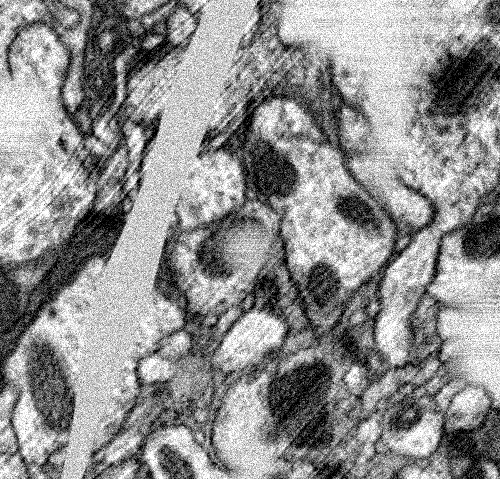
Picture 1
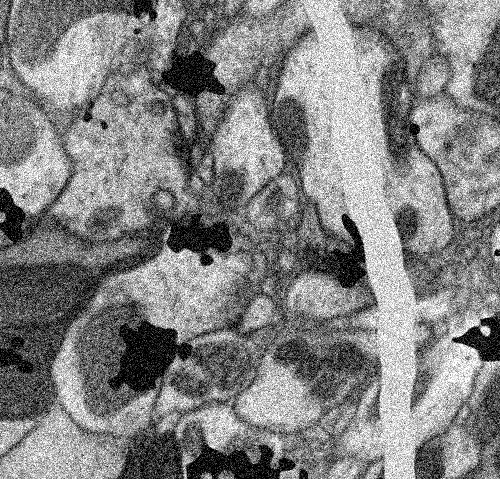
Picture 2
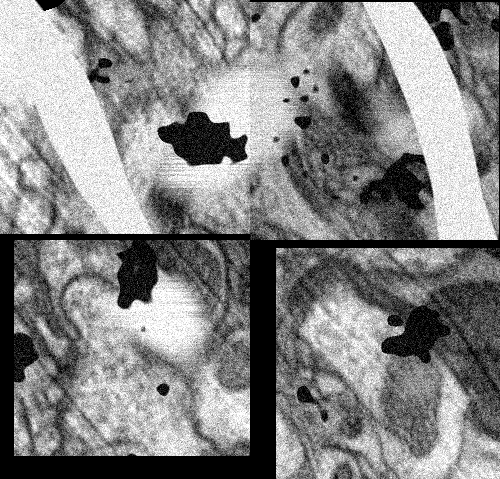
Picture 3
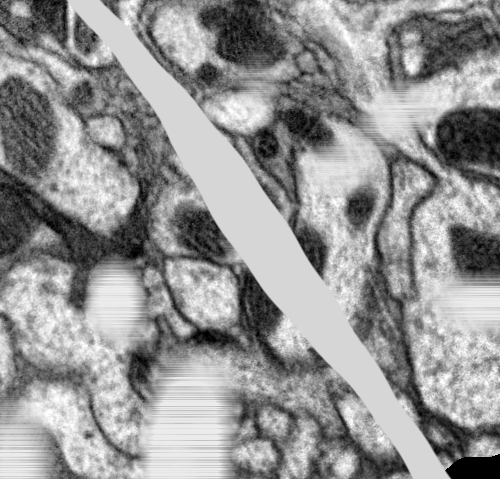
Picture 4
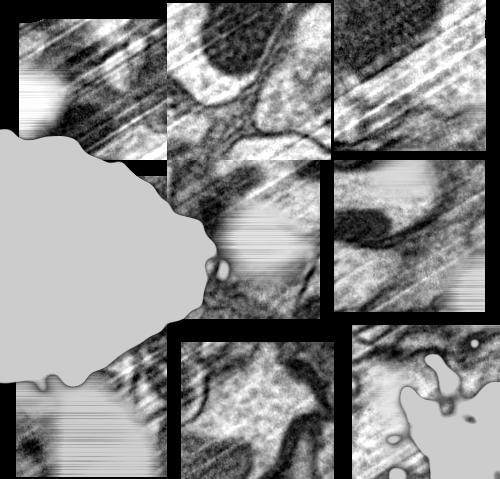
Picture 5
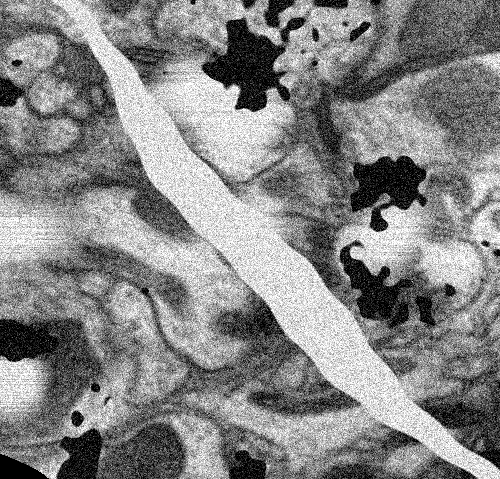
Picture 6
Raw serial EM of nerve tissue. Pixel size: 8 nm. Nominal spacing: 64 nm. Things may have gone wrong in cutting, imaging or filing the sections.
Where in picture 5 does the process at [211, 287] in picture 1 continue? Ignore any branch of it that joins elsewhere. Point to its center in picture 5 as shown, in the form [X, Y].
[278, 290]

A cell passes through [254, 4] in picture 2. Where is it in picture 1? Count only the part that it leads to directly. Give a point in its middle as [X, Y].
[181, 26]

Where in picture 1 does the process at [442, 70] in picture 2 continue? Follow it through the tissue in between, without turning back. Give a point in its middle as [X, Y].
[356, 137]

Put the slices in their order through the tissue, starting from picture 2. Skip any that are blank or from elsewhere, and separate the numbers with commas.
2, 5, 6, 3, 4, 1

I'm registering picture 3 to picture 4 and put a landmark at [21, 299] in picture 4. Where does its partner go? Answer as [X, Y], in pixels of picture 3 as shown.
[181, 449]

